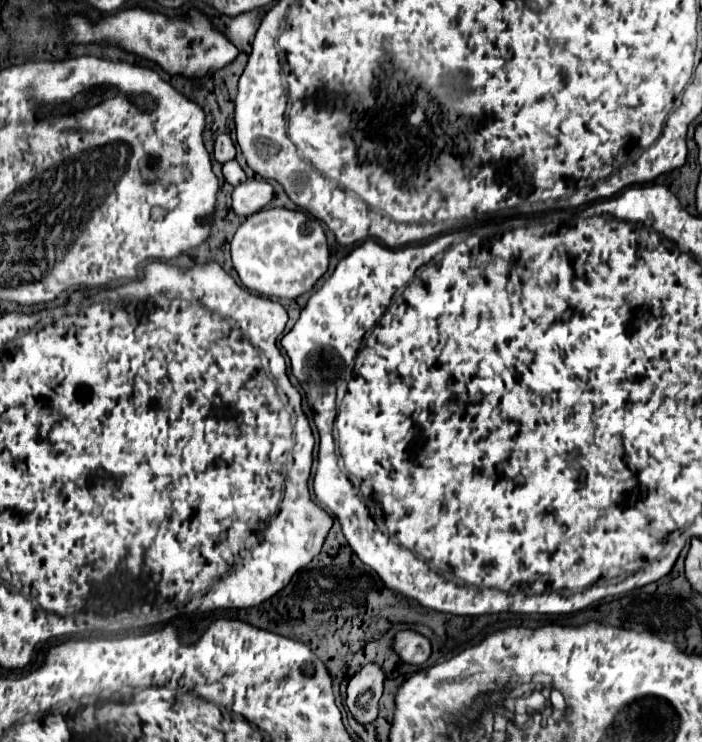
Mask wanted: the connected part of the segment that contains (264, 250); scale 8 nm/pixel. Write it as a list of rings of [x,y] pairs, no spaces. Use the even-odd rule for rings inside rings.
[[[269,208],[247,216],[231,242],[233,268],[241,284],[267,298],[299,298],[327,272],[329,248],[323,226],[311,214],[287,208]]]

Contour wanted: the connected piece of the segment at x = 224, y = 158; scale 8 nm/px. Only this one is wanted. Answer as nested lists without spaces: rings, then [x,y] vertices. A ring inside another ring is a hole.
[[[229,134],[217,136],[213,156],[215,156],[215,160],[221,162],[221,164],[225,164],[225,162],[229,162],[229,160],[235,158],[235,146],[233,146],[233,140],[229,138]]]

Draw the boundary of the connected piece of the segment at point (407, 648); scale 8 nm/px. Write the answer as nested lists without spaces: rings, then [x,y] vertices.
[[[399,632],[395,636],[395,650],[407,664],[423,664],[431,654],[431,644],[417,632]]]

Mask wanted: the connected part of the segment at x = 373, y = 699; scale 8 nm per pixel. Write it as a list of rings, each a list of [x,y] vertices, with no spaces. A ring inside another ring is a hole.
[[[369,662],[365,664],[347,684],[347,708],[353,718],[361,724],[371,724],[377,714],[377,702],[383,694],[383,680],[385,672],[379,664]]]

